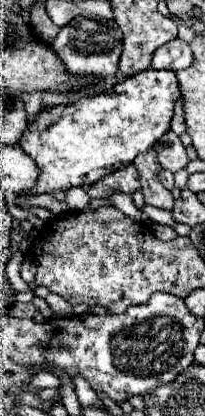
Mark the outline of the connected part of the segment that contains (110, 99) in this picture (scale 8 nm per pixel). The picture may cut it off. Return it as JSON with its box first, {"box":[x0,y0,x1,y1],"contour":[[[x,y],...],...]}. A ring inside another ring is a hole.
{"box":[19,71,181,193],"contour":[[[141,71],[133,77],[125,77],[121,83],[117,83],[111,91],[105,91],[101,95],[81,99],[71,105],[53,105],[51,109],[43,109],[39,117],[33,121],[29,129],[25,129],[19,145],[21,149],[39,165],[41,173],[37,179],[37,185],[29,193],[53,193],[55,189],[69,189],[77,185],[91,185],[103,175],[117,171],[129,163],[139,153],[145,153],[153,149],[157,139],[165,135],[165,131],[171,131],[171,119],[175,111],[175,103],[181,101],[181,89],[177,83],[177,77],[173,71]]]}

